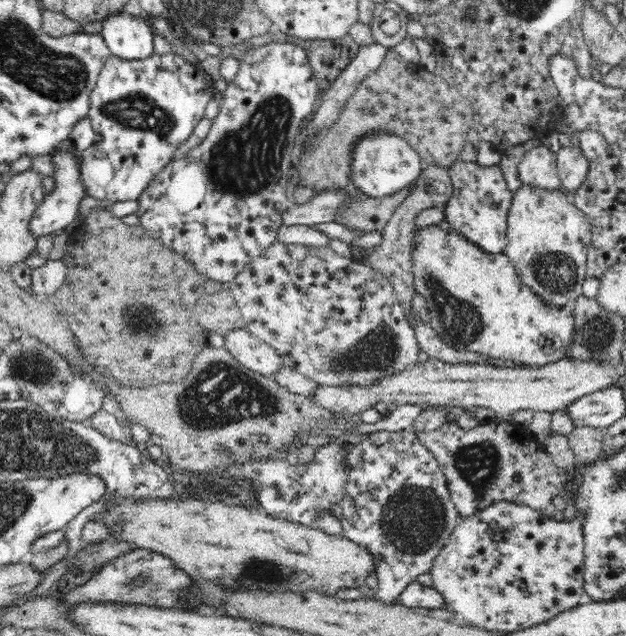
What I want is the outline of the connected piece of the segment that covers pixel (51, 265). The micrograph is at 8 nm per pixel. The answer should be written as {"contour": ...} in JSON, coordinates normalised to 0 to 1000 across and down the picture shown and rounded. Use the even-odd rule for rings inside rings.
{"contour":[[[75,409],[70,417],[53,421],[50,429],[51,464],[83,465],[102,447],[107,423],[99,409]]]}

